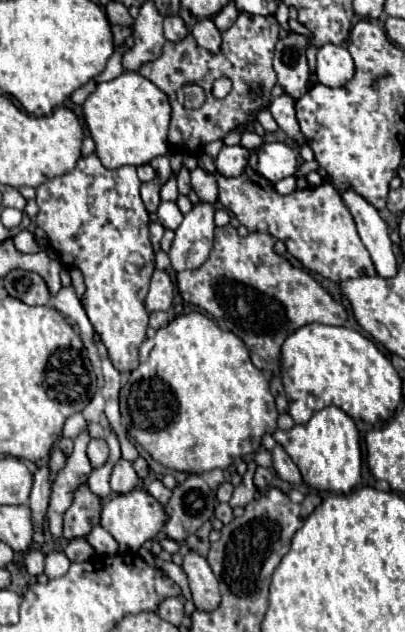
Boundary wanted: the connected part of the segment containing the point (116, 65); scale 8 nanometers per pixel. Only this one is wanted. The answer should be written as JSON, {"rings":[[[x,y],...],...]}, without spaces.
{"rings":[[[121,44],[121,46],[117,46],[115,54],[109,58],[109,64],[107,64],[105,72],[103,72],[103,74],[99,74],[95,80],[97,80],[97,82],[109,82],[109,80],[117,78],[117,76],[123,72],[121,58],[123,58],[123,54],[125,54],[127,50],[129,50],[129,46],[127,46],[127,44]]]}

